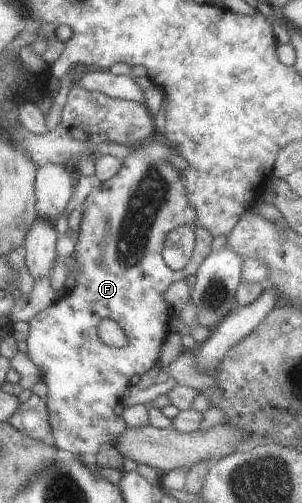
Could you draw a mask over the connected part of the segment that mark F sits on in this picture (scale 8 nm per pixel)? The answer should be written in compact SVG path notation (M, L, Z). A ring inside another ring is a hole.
M152 135L143 143L136 145L135 150L126 157L121 158L119 170L105 182L93 183L92 189L85 197L80 208L82 209L82 216L78 227L78 235L75 240L74 249L72 251L73 263L72 268L74 273L75 283L73 287L66 290L65 294L59 299L51 303L47 309L40 310L28 323L30 324L27 336L24 338L26 344L26 355L29 360L37 366L40 370L40 378L45 382L47 387L45 403L48 414L48 425L50 426L49 443L58 449L68 450L75 454L96 453L105 443L112 446L112 442L120 436L122 430L126 427L124 420L117 414L113 413L115 404L120 403L123 391L129 385L129 379L133 374L141 376L146 370L149 370L158 360L158 354L164 338L166 337L167 327L171 320L171 308L169 308L163 301L162 295L165 289L176 280L184 279L188 275L195 275L197 267L203 262L203 259L210 253L209 245L211 244L212 236L203 228L195 227L195 211L188 203L185 196L182 183L180 182L179 170L172 168L165 160L164 156L173 155L174 150L163 141L162 138L157 138ZM187 225L193 230L194 247L189 262L180 271L173 271L163 262L161 257L161 248L163 248L163 241L165 236L178 226ZM108 318L113 320L119 328L122 329L126 338L126 344L121 347L112 347L105 345L97 337L97 324Z

